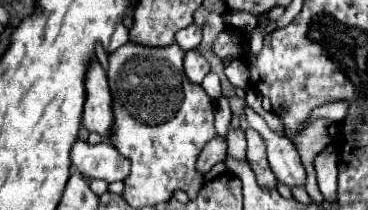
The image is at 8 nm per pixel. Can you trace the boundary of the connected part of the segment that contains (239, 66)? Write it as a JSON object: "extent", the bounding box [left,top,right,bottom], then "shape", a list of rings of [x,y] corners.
{"extent":[224,59,250,89],"shape":[[[234,59],[226,69],[224,69],[228,81],[234,85],[234,87],[240,87],[240,89],[246,89],[250,85],[250,71],[248,71],[248,65],[242,61],[242,59]]]}

